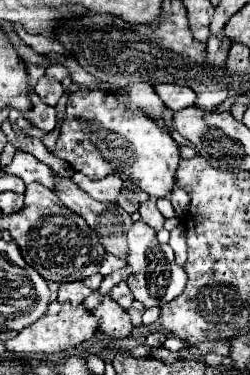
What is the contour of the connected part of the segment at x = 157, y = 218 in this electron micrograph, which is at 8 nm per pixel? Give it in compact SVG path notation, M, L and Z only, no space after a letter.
M153 197L147 199L147 201L139 207L139 213L141 213L141 219L143 219L151 229L161 231L161 229L163 229L163 221L165 221L165 217L157 211L155 201L157 201L157 199L153 199Z

